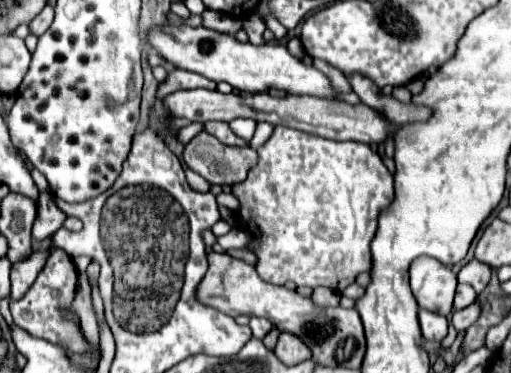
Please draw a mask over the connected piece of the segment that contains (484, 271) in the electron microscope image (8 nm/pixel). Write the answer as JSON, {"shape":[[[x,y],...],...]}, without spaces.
{"shape":[[[474,258],[466,266],[462,266],[462,270],[458,272],[458,282],[470,284],[480,294],[486,288],[486,284],[490,282],[490,276],[492,276],[492,266]]]}

